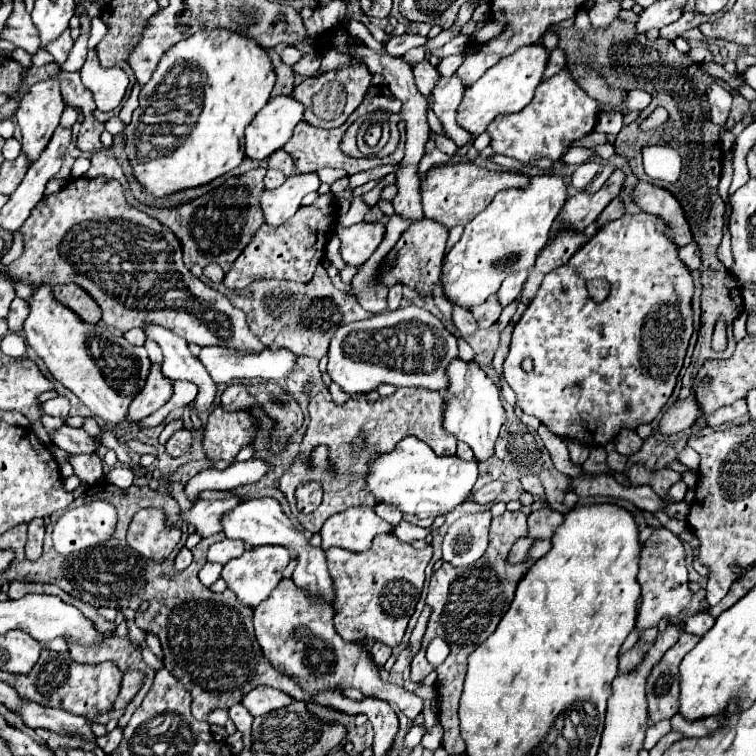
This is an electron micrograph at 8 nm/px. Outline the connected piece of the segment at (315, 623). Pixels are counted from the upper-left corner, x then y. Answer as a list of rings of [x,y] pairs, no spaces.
[[[281,579],[281,583],[271,591],[265,603],[253,609],[255,635],[261,645],[263,657],[279,671],[299,683],[305,693],[319,693],[325,689],[347,689],[355,687],[365,697],[385,699],[399,705],[411,721],[421,713],[423,699],[403,687],[385,683],[379,679],[377,665],[367,655],[367,645],[363,641],[343,641],[333,627],[333,609],[329,603],[313,601],[305,589],[297,587],[293,579]]]

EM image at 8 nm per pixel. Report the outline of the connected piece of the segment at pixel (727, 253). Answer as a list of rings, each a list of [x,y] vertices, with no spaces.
[[[727,204],[727,209],[724,215],[724,225],[723,225],[723,238],[719,249],[717,250],[717,256],[719,257],[720,261],[725,265],[727,269],[730,269],[734,263],[733,255],[731,252],[731,235],[729,233],[729,218],[731,215],[732,209]]]

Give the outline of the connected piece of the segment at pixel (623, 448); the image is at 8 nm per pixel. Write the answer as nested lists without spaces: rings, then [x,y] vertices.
[[[621,429],[619,431],[619,435],[615,437],[615,445],[617,445],[617,451],[621,453],[621,455],[627,455],[627,457],[631,457],[633,453],[637,453],[639,449],[641,449],[641,437],[633,431],[633,429]]]

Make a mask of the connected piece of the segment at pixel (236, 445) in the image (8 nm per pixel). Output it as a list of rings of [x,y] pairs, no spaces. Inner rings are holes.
[[[217,405],[207,419],[203,451],[211,461],[233,463],[237,453],[255,441],[259,433],[259,423],[251,411],[227,411],[223,405]]]

